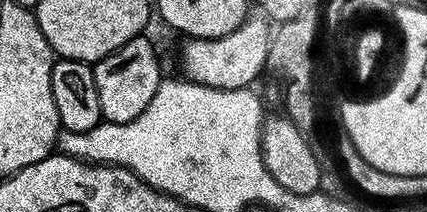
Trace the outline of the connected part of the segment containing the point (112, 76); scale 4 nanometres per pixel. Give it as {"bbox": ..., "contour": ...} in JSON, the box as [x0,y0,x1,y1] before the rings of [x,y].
{"bbox":[94,34,161,123],"contour":[[[146,34],[133,37],[113,53],[101,57],[94,63],[97,81],[97,101],[101,105],[103,119],[109,123],[128,123],[139,116],[153,101],[161,82],[159,75],[159,55]]]}

